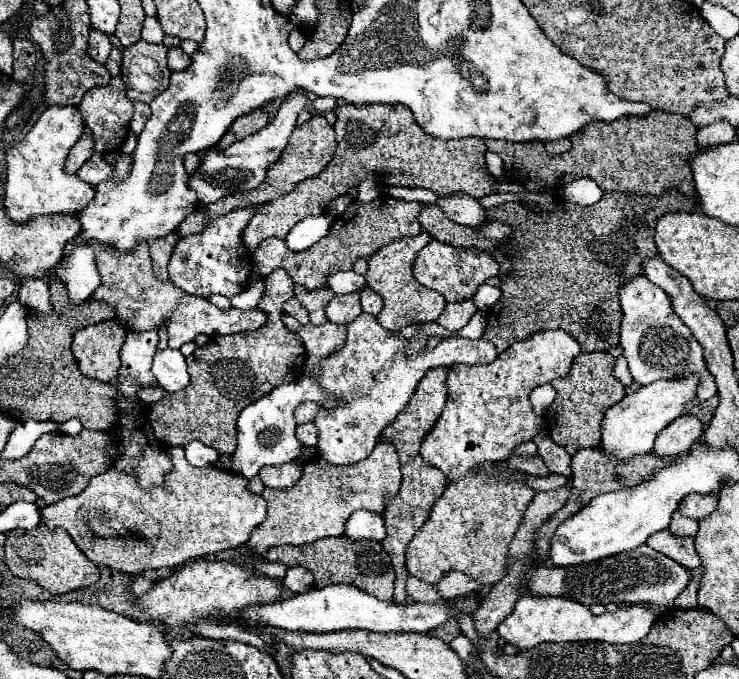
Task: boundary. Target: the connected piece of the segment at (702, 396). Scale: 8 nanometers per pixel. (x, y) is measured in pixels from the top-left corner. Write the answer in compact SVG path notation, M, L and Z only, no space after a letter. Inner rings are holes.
M710 375L710 385L698 385L698 399L700 401L706 401L706 399L714 397L716 393L718 393L718 387L716 387L712 375Z

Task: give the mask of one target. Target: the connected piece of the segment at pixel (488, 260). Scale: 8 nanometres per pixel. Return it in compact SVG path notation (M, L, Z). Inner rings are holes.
M430 241L424 249L418 251L412 273L418 283L442 293L448 303L454 303L454 301L472 299L476 295L476 289L488 277L494 277L498 273L498 263L490 255L480 253L476 249L458 249L440 241Z

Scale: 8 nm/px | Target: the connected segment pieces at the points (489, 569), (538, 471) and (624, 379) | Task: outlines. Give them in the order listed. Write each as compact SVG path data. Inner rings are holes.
M492 461L478 465L478 469L466 473L456 481L450 481L444 493L440 495L440 499L434 503L430 519L406 547L406 569L430 585L436 585L448 571L462 571L474 577L474 581L480 581L480 585L484 587L492 587L494 583L498 583L506 573L508 545L514 539L518 525L522 523L526 505L534 497L534 489L514 483L512 477L520 477L520 475L512 471L512 465L508 465L508 461Z
M510 457L508 459L514 467L518 467L520 471L524 471L526 475L534 475L534 477L546 477L550 475L548 467L544 465L544 461L540 457L534 457L534 459L518 459L518 457Z
M622 355L616 359L614 375L616 375L616 379L618 379L624 387L630 387L630 385L632 385L632 375L630 375L630 371L628 371L628 363L624 361L624 357L622 357Z

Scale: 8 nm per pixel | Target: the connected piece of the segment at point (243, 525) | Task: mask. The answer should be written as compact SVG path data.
M170 447L172 471L166 475L164 487L142 487L134 473L108 469L102 475L92 477L90 485L74 497L60 499L52 505L40 507L40 519L48 529L62 527L68 531L78 549L100 567L110 567L126 575L142 573L146 569L174 569L186 561L200 559L224 549L236 549L248 541L250 533L266 519L266 501L262 495L254 495L246 489L248 479L232 471L216 469L216 465L194 467L186 461L182 447Z

